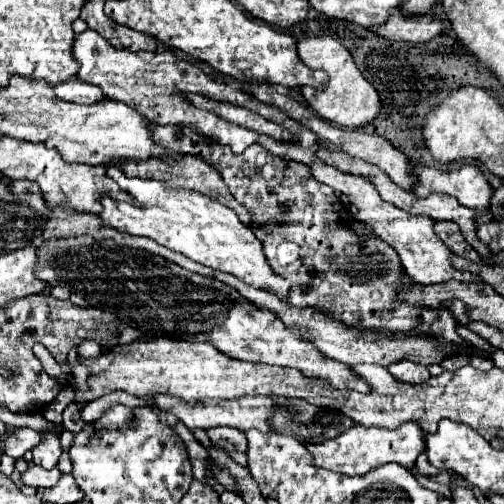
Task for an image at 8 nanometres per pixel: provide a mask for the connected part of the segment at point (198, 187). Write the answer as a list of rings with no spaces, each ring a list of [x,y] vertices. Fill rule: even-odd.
[[[170,156],[170,158],[148,158],[146,162],[114,162],[114,166],[116,168],[120,168],[126,176],[130,176],[130,178],[142,178],[142,180],[158,180],[158,182],[162,182],[162,184],[166,184],[168,188],[176,188],[176,190],[192,190],[192,192],[204,192],[208,198],[214,198],[216,202],[222,202],[222,204],[226,204],[226,206],[230,206],[236,214],[238,214],[238,218],[244,222],[244,224],[250,224],[250,214],[248,214],[248,210],[242,206],[242,204],[238,204],[236,200],[234,200],[234,196],[230,194],[230,190],[226,188],[226,184],[222,182],[222,176],[218,176],[216,174],[216,170],[210,166],[210,164],[206,164],[206,162],[202,162],[200,158],[196,158],[196,156]]]

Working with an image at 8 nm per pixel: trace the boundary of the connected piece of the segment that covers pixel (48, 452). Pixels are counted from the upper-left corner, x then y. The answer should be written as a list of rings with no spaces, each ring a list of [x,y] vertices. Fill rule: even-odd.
[[[46,434],[46,438],[32,450],[34,458],[32,462],[46,468],[46,470],[52,470],[56,464],[58,464],[58,458],[62,454],[62,448],[60,448],[60,440],[56,434]]]

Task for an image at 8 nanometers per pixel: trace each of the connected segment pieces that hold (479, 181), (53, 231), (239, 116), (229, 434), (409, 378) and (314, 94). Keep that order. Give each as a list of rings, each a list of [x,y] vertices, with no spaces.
[[[414,164],[414,174],[420,178],[414,186],[416,196],[426,198],[436,192],[454,196],[462,206],[478,212],[486,212],[490,208],[494,190],[476,166],[462,166],[454,172],[440,172],[436,168]]]
[[[64,208],[52,210],[52,216],[46,222],[44,238],[68,238],[68,236],[80,236],[80,234],[92,234],[96,236],[100,230],[104,230],[100,216],[96,214],[66,214]]]
[[[192,94],[192,96],[186,96],[194,106],[198,108],[204,108],[204,110],[210,110],[214,114],[218,114],[220,118],[224,120],[230,120],[234,124],[240,124],[244,128],[250,128],[250,130],[256,130],[260,134],[268,134],[272,138],[278,138],[278,140],[290,140],[292,134],[288,134],[288,130],[284,130],[282,126],[262,118],[260,114],[252,112],[252,110],[246,110],[246,108],[238,108],[238,106],[232,106],[232,104],[226,104],[226,102],[218,102],[218,100],[208,100],[204,96],[198,96],[198,94]]]
[[[210,428],[206,430],[212,444],[218,448],[224,448],[228,452],[236,450],[236,452],[246,452],[246,436],[244,432],[236,430],[236,428]]]
[[[396,362],[388,366],[388,372],[404,384],[422,384],[430,378],[430,372],[426,366],[422,364],[414,364],[414,362]]]
[[[318,36],[318,38],[304,38],[298,42],[298,54],[302,62],[312,70],[324,70],[328,74],[328,88],[326,90],[314,90],[314,88],[302,88],[304,98],[314,108],[314,112],[344,128],[360,128],[366,124],[372,124],[378,112],[382,110],[382,102],[378,98],[378,92],[362,78],[360,70],[354,66],[354,60],[350,58],[350,52],[334,38],[330,36]]]

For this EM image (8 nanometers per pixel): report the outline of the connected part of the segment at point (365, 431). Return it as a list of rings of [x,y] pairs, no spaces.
[[[406,422],[396,430],[366,428],[362,424],[356,424],[354,430],[346,430],[346,434],[340,434],[330,442],[306,444],[306,450],[312,454],[314,466],[322,466],[326,470],[334,470],[338,474],[348,474],[348,476],[362,476],[388,462],[396,462],[410,470],[418,454],[424,450],[424,434],[416,422]]]

